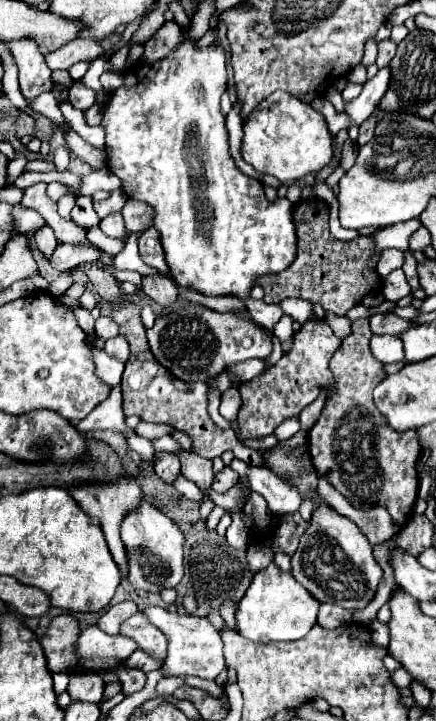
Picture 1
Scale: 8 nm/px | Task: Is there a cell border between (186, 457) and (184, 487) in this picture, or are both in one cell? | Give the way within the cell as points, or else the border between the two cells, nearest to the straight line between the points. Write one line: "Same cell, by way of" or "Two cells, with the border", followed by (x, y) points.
Two cells, with the border (180, 473), (183, 473), (189, 480), (195, 482), (195, 484), (201, 489), (201, 492), (203, 493), (202, 501)

